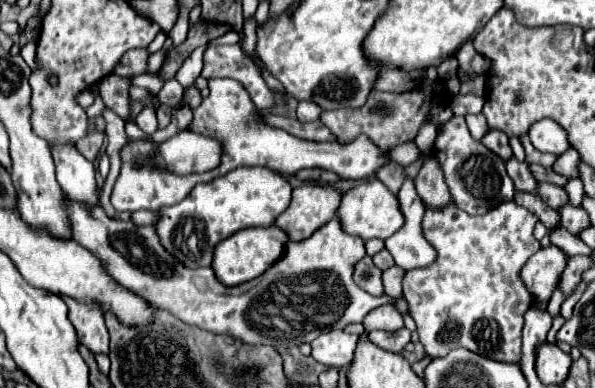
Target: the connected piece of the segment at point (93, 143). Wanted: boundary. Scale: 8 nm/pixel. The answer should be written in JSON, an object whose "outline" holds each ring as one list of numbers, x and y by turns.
{"outline":[[91,132,85,138,77,140,77,148,87,160,95,160,99,150,101,150,101,146,103,146,103,138,105,138,103,132]]}

